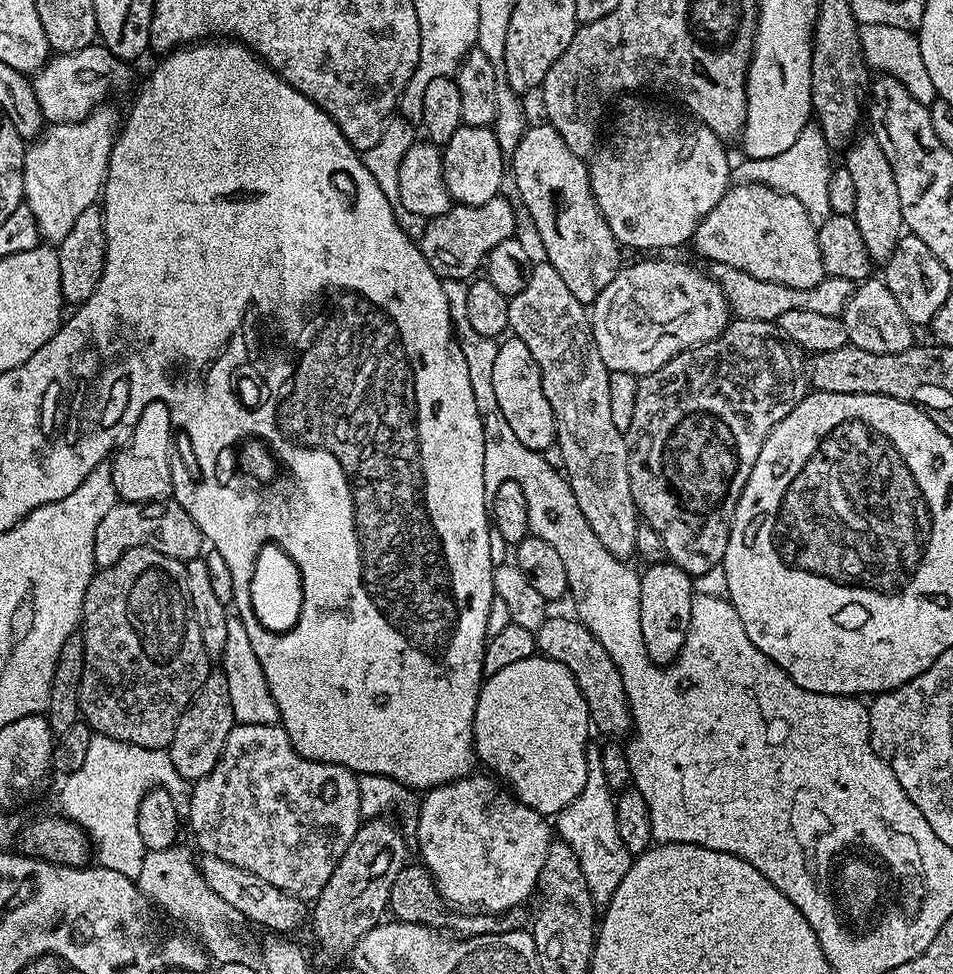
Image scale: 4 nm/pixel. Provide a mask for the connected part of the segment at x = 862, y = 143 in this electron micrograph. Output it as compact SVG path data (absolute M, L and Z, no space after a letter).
M871 134L862 136L853 139L848 145L843 153L845 156L842 164L854 177L854 195L858 197L855 217L858 230L862 233L866 244L866 254L870 254L870 258L882 266L890 258L890 254L894 254L896 241L905 231L904 219L902 206L898 202L898 186L894 182L894 170L886 154L882 154L882 146L878 146L875 136Z

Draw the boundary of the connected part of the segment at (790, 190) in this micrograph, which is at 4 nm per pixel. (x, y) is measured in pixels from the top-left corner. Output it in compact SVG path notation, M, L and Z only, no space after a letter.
M810 122L802 130L802 134L798 134L796 141L788 149L782 150L782 154L761 160L745 159L744 165L740 168L739 179L744 182L768 184L777 192L785 192L787 196L798 198L798 202L806 206L806 214L810 214L810 218L818 226L832 215L828 189L832 168L830 163L828 164L828 155L830 155L830 149L824 140L822 130L816 127L815 123Z

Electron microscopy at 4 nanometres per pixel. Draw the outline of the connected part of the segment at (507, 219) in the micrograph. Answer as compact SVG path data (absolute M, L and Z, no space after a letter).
M506 196L490 198L490 202L482 202L482 206L453 203L446 214L431 217L425 223L424 232L418 237L418 247L441 281L471 281L481 271L490 250L494 250L498 242L506 242L517 235L516 212Z

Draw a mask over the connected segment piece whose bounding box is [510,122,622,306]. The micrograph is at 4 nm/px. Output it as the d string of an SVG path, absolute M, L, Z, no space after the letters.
M541 122L533 126L525 127L518 146L510 154L510 180L516 183L516 192L540 235L540 244L544 247L543 259L552 264L558 270L559 277L566 282L567 289L578 298L578 302L585 306L591 306L598 298L600 292L614 282L622 267L620 252L622 246L614 238L602 210L592 193L590 178L588 177L588 164L585 157L576 156L566 142L554 130L554 126L547 122Z

